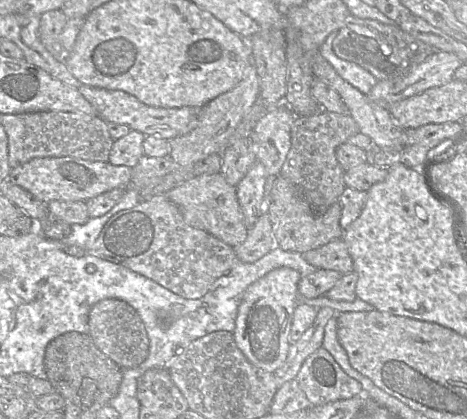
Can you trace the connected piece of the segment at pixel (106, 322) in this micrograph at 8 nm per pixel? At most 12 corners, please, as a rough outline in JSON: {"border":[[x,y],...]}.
{"border":[[107,298],[89,335],[121,370],[139,366],[149,339],[137,311]]}

